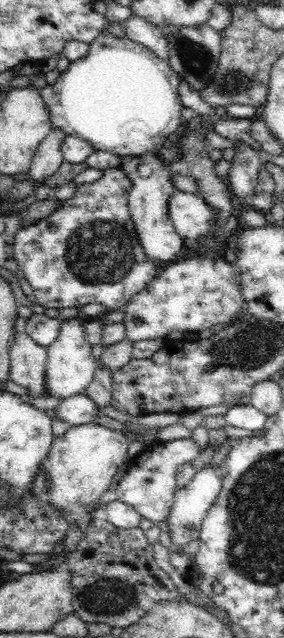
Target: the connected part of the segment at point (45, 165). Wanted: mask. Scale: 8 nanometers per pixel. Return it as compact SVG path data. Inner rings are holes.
M60 127L50 130L37 149L37 155L30 165L28 180L41 181L59 171L59 167L65 163L62 143L66 136L67 133Z

